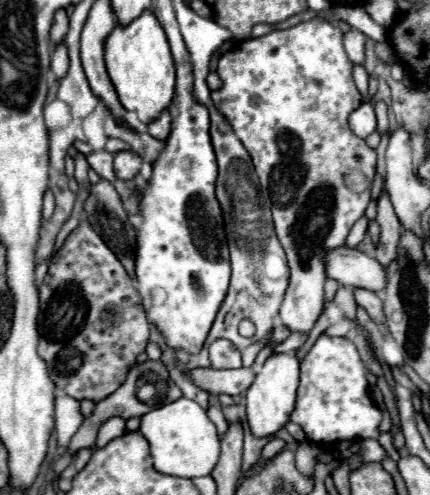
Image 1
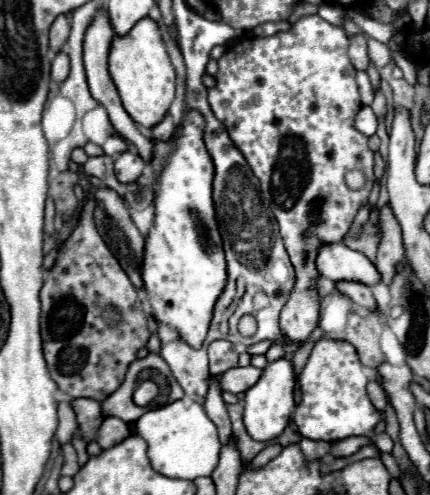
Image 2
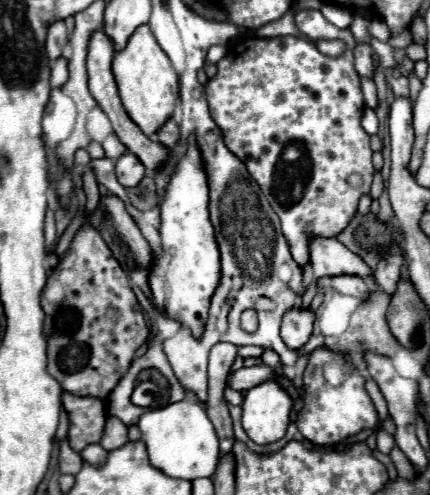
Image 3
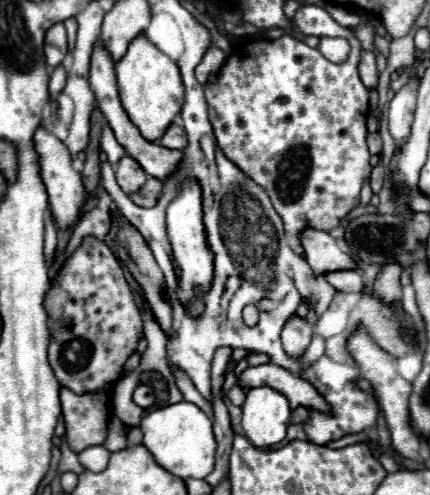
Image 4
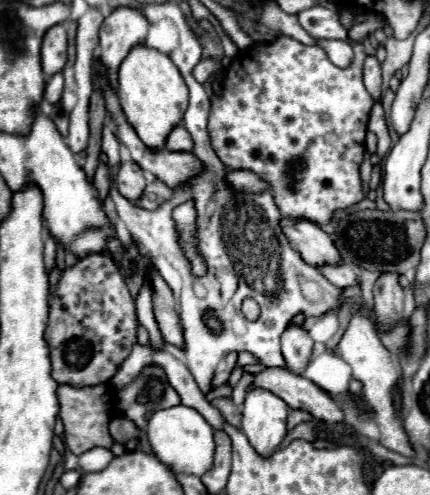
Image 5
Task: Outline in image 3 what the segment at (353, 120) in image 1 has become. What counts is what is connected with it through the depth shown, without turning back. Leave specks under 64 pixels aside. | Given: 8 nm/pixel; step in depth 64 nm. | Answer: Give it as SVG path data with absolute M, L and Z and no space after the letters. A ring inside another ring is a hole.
M366 108L364 114L362 114L362 120L360 120L362 128L372 136L378 132L378 118L376 118L376 112L372 108Z

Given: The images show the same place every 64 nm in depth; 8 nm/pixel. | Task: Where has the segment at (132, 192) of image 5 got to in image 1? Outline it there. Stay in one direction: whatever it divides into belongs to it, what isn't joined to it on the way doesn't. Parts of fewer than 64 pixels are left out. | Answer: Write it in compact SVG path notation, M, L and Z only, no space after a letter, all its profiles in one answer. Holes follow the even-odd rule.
M124 150L114 156L114 172L122 180L134 178L140 170L140 164L142 164L142 158L132 150Z

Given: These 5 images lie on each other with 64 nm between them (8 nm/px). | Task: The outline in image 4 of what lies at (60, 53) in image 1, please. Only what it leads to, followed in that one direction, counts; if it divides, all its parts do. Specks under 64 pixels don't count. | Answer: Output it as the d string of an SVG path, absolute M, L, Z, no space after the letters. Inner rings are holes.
M60 64L52 70L52 76L50 76L50 96L56 98L64 90L64 84L66 84L66 70Z

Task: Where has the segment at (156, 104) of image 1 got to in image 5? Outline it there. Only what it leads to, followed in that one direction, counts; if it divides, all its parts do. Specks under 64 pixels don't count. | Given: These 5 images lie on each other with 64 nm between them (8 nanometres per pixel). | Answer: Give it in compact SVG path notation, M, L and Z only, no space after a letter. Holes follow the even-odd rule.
M136 44L118 68L118 98L140 140L154 150L164 148L170 130L178 126L184 116L184 108L188 108L188 88L180 70L166 54L144 44Z

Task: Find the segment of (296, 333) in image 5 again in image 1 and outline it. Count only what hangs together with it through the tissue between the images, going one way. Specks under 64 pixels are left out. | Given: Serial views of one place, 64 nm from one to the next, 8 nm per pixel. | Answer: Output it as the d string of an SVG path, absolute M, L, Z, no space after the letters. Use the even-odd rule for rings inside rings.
M314 18L314 20L302 22L302 24L298 24L294 28L288 28L288 30L274 30L274 32L270 32L266 36L260 36L260 38L248 38L248 40L240 42L236 48L232 48L230 52L226 52L220 58L218 74L220 74L220 78L224 82L224 86L218 92L212 92L212 100L214 100L216 108L228 118L228 122L232 124L236 136L242 140L242 144L246 146L246 150L252 156L252 164L254 164L254 170L256 170L258 180L260 180L260 196L272 210L276 236L278 236L278 240L280 240L280 244L282 244L282 248L286 252L286 258L288 258L290 284L286 288L284 302L280 306L280 318L292 332L310 332L314 322L318 320L318 316L320 316L320 312L324 308L324 280L326 280L326 264L324 264L324 260L326 260L326 252L344 246L346 236L352 230L354 222L364 216L364 210L366 210L368 202L371 201L371 186L374 174L376 174L376 150L372 150L362 138L354 136L350 132L350 128L348 128L348 116L362 104L362 96L358 96L358 88L356 88L354 78L352 78L352 62L348 60L348 56L344 52L342 36L344 34L334 24L322 22L320 18Z

